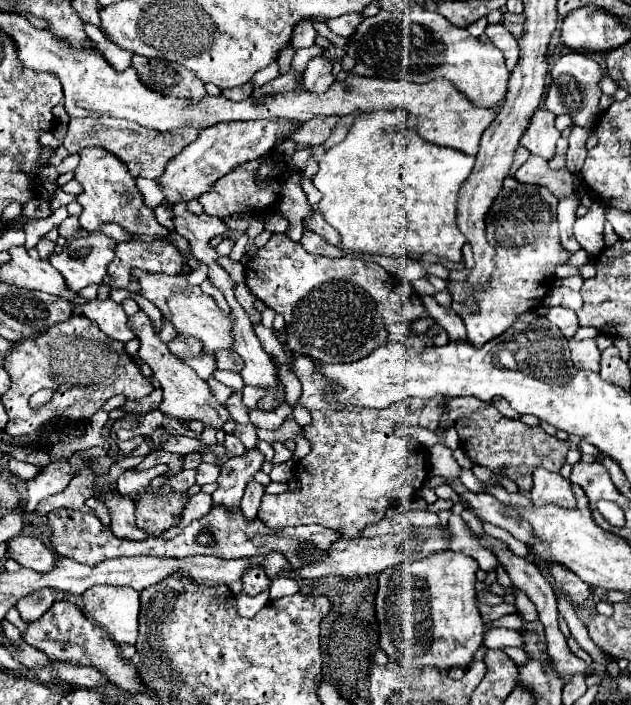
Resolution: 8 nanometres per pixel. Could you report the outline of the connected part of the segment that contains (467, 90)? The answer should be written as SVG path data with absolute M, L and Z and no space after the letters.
M413 5L409 13L379 11L377 15L363 19L357 31L347 39L345 53L355 59L355 67L351 75L379 77L379 79L403 79L403 81L413 81L413 83L427 83L437 77L443 77L451 81L467 99L471 99L479 107L493 107L505 97L505 91L507 91L509 71L505 67L503 53L493 45L481 43L477 37L469 35L467 29L455 27L441 13L427 11L421 5Z

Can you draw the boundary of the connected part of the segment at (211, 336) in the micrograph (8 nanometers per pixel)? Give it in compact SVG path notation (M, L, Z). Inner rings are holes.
M131 269L133 281L139 285L141 297L151 301L167 321L173 323L175 331L179 335L195 337L203 343L205 353L217 353L217 351L231 351L235 353L235 337L233 337L233 325L235 319L231 313L223 313L215 299L211 295L205 295L199 287L189 285L185 275L163 275L163 273L147 273Z

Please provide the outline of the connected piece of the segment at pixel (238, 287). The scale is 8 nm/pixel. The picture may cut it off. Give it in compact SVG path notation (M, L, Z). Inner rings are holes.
M241 281L241 283L235 283L233 285L233 291L235 291L235 299L241 303L241 307L249 313L249 317L251 317L251 321L259 321L259 315L253 311L253 301L255 301L255 297L253 297L253 293L247 289L247 285Z

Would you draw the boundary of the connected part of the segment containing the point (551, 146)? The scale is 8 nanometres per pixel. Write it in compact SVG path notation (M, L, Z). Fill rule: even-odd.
M537 109L531 117L529 127L523 131L519 145L527 147L533 155L551 159L555 155L555 143L561 137L561 133L555 129L553 121L555 121L555 115L551 111Z

